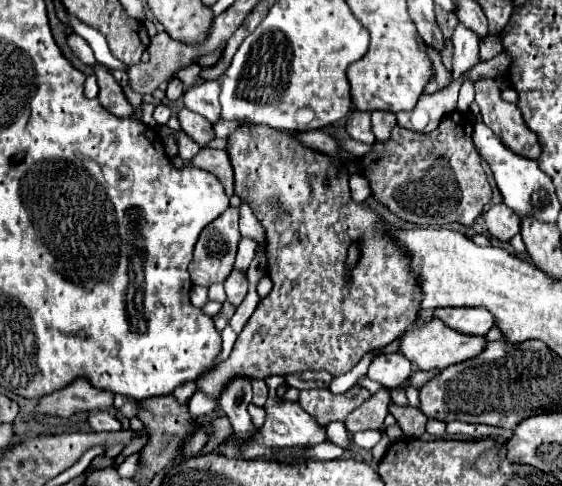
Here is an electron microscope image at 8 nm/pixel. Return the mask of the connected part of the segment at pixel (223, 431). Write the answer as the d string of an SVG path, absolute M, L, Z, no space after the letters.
M225 416L211 420L211 428L213 428L213 434L211 434L209 442L205 444L205 448L203 448L199 454L193 454L193 456L209 454L211 450L215 450L215 448L217 448L217 444L221 444L221 442L223 442L223 440L225 440L229 434L233 434L233 432L231 432L231 424L229 424L229 420L227 420Z

